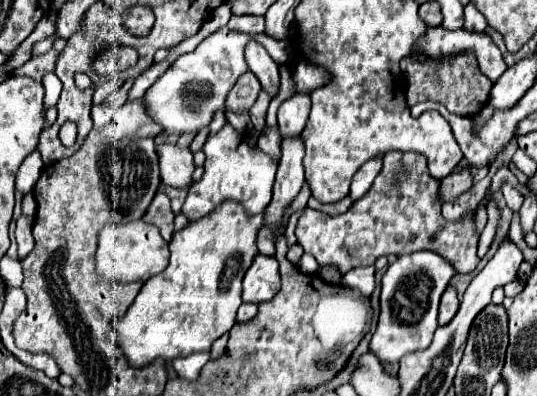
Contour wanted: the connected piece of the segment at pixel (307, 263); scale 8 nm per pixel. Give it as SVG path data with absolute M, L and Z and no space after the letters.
M304 253L298 264L298 269L304 274L313 274L317 271L318 263L316 259L308 253Z

